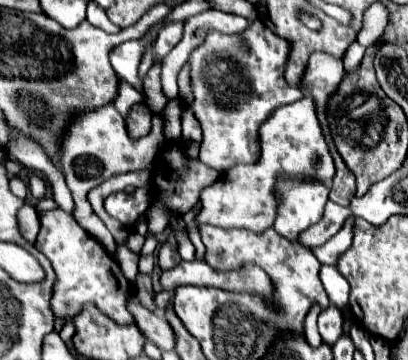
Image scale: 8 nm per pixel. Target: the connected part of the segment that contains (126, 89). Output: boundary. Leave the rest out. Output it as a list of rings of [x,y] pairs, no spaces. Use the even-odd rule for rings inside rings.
[[[119,80],[119,90],[117,90],[117,96],[115,96],[115,106],[117,106],[117,110],[119,110],[123,116],[127,116],[129,108],[131,108],[133,104],[139,104],[139,102],[143,102],[141,92],[135,90],[135,88],[131,88],[131,86],[127,86],[125,80]]]

